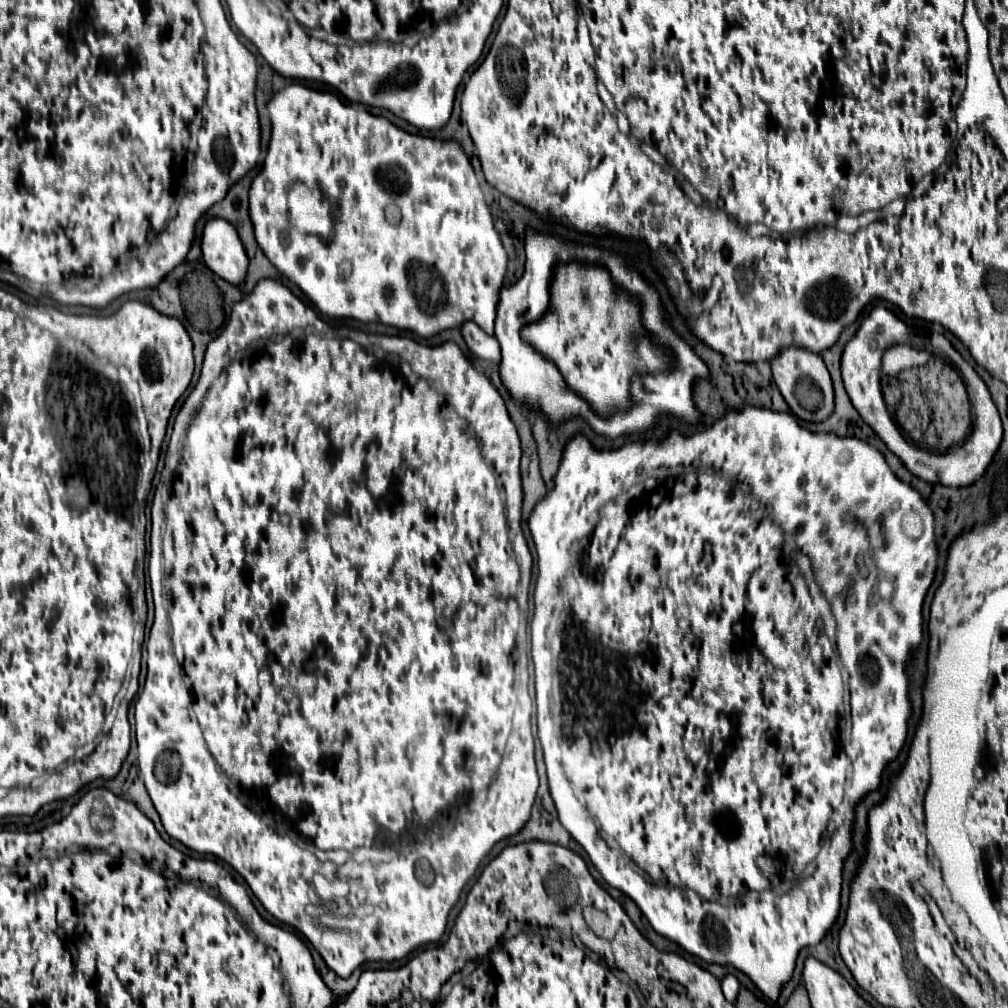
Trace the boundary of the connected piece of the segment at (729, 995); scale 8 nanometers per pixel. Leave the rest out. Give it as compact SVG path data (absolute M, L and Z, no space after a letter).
M725 976L725 980L721 982L721 990L723 990L725 998L735 1004L735 998L737 998L737 992L739 992L739 982L737 982L737 978L735 978L735 976Z

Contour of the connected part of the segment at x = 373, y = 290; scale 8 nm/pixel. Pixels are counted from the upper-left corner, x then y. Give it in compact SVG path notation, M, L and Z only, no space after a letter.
M293 84L279 90L267 104L271 120L271 140L267 158L259 176L255 176L249 188L249 218L253 222L255 240L269 262L317 306L317 310L329 318L353 318L363 324L381 322L395 326L399 330L411 330L421 338L431 338L449 328L461 328L465 322L475 322L483 332L493 336L493 324L497 316L499 290L505 282L507 272L507 252L501 244L497 230L493 228L493 218L475 172L469 164L459 142L445 142L437 138L427 138L419 134L409 134L397 128L385 116L373 116L367 110L343 104L333 92L315 92L305 86Z

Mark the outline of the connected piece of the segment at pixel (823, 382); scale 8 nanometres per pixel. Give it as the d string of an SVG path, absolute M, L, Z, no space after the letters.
M789 346L783 348L771 360L771 370L773 370L773 380L779 392L783 394L785 402L793 410L793 414L797 414L803 420L823 422L833 412L833 384L827 366L819 354L813 354L799 346Z

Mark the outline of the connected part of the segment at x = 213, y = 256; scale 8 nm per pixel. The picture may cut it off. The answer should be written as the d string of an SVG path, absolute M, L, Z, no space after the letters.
M217 218L205 224L201 252L207 268L213 270L219 278L231 284L243 282L249 260L235 228L227 220Z

